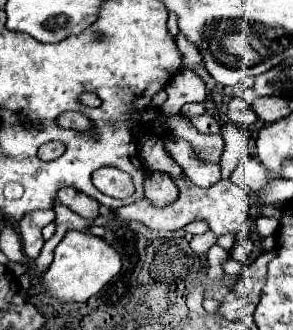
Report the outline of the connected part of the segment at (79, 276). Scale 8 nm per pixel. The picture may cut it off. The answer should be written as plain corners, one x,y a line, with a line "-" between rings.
71,229
55,247
55,259
47,269
45,277
41,277
41,287
47,295
57,297
59,301
87,301
89,297
99,293
105,283
109,283
119,271
119,253
105,239

